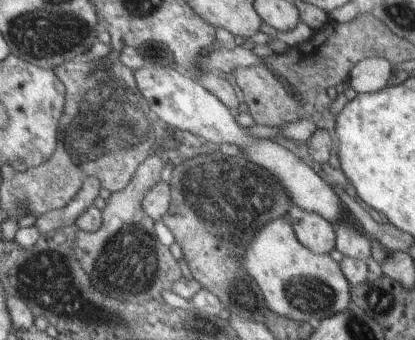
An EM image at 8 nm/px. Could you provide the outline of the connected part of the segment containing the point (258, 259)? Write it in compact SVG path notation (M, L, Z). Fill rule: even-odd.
M288 219L264 224L245 248L241 268L256 282L269 310L294 322L318 324L348 308L351 285L329 254L316 254L302 246Z

